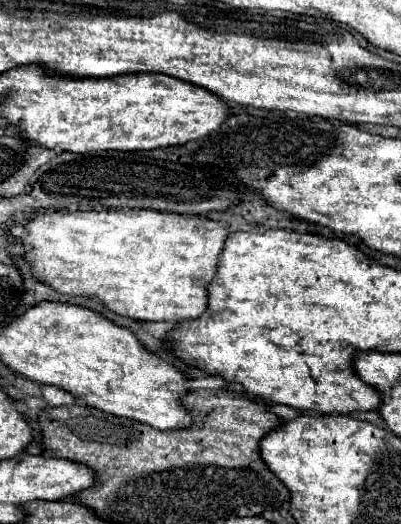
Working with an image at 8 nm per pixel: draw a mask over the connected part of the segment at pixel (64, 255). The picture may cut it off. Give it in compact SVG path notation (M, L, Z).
M45 210L43 214L31 218L29 222L21 224L23 230L27 232L21 238L21 244L25 248L23 258L29 262L31 272L35 276L35 280L51 286L53 290L61 292L61 294L69 294L69 296L81 296L81 298L95 298L101 304L105 304L111 312L119 314L119 316L127 316L127 318L135 318L135 320L167 320L167 322L179 322L179 320L195 320L199 318L199 314L203 314L207 300L205 300L205 292L207 286L211 282L211 278L215 276L215 266L217 266L217 256L221 254L223 242L227 238L227 232L223 226L217 226L217 222L213 220L201 220L201 216L181 216L181 214L171 214L171 212L155 212L155 210L77 210L77 212L69 212L69 210Z

